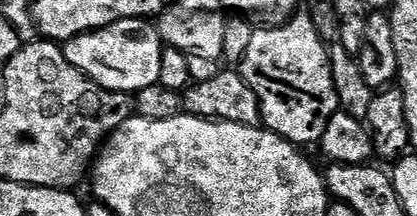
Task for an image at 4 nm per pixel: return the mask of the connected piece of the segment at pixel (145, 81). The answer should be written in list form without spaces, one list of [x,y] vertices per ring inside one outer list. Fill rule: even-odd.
[[[146,19],[119,20],[99,28],[96,32],[82,32],[62,45],[65,58],[77,66],[93,82],[110,92],[136,94],[146,88],[155,88],[161,74],[161,54],[164,43],[159,38],[159,29]]]

